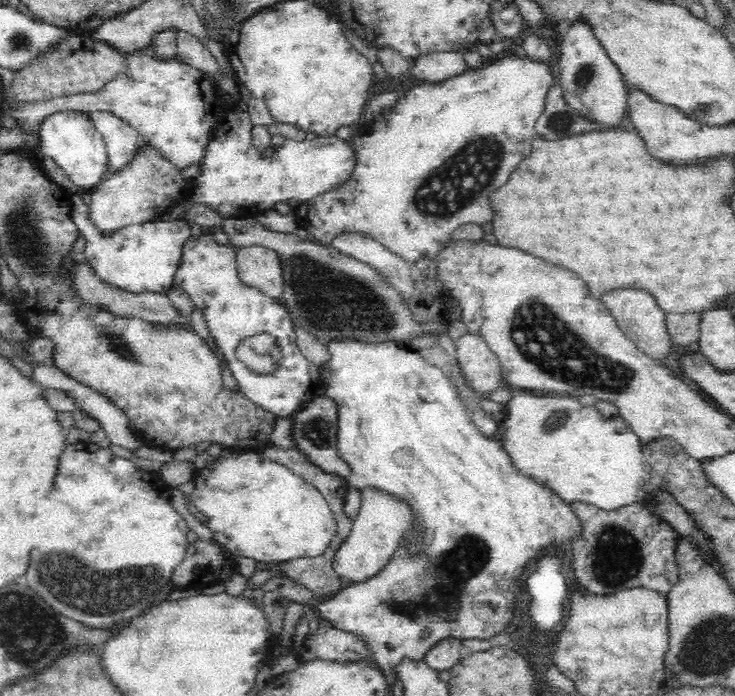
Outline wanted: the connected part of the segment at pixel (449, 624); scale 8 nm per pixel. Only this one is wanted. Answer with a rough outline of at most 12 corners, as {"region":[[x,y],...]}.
{"region":[[328,340],[351,486],[421,547],[315,610],[390,677],[582,536],[400,340]]}

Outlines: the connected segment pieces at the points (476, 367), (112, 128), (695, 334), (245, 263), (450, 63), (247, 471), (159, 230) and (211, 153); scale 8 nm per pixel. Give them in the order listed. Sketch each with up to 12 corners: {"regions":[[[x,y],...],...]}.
{"regions":[[[481,336],[455,344],[465,386],[486,396],[504,385]],[[107,110],[89,115],[107,148],[106,181],[135,160],[139,132]],[[700,312],[668,313],[674,346],[698,342]],[[239,247],[244,284],[281,301],[284,271],[276,251]],[[461,52],[412,61],[410,73],[435,82],[469,69]],[[259,451],[198,470],[188,498],[233,556],[324,554],[336,519]],[[71,194],[84,258],[104,282],[167,294],[191,236],[186,220],[104,236]],[[240,100],[207,144],[190,200],[221,218],[301,204],[354,174],[349,140],[251,144]]]}

